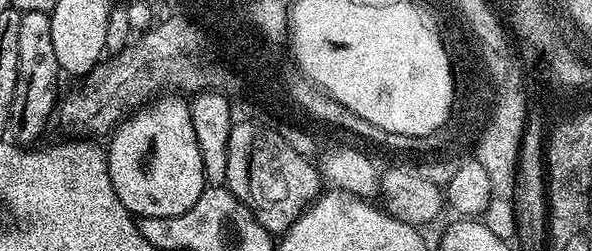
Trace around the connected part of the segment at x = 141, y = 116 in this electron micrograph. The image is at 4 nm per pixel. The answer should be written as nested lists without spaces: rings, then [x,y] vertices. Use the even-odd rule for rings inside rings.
[[[164,94],[139,107],[118,123],[108,142],[110,147],[106,151],[106,160],[112,189],[116,189],[116,197],[120,197],[122,204],[135,217],[176,217],[192,209],[200,193],[208,186],[204,161],[200,157],[200,145],[196,141],[196,129],[192,129],[190,104],[181,94]]]

